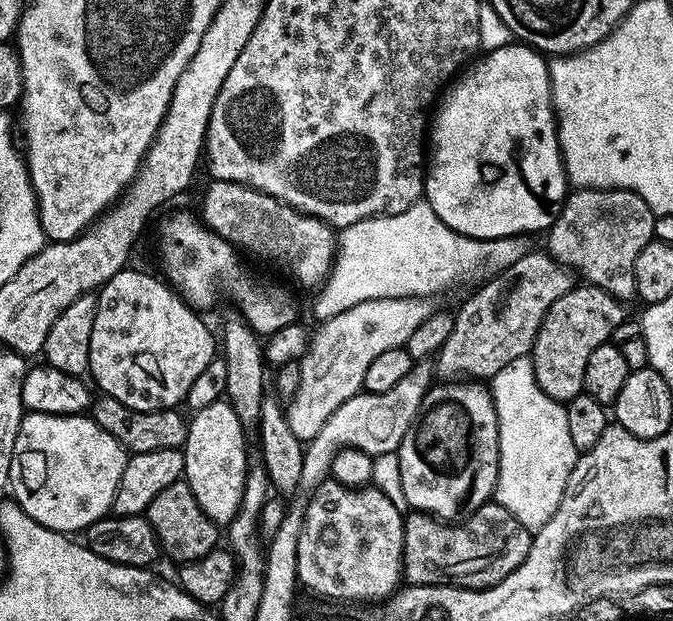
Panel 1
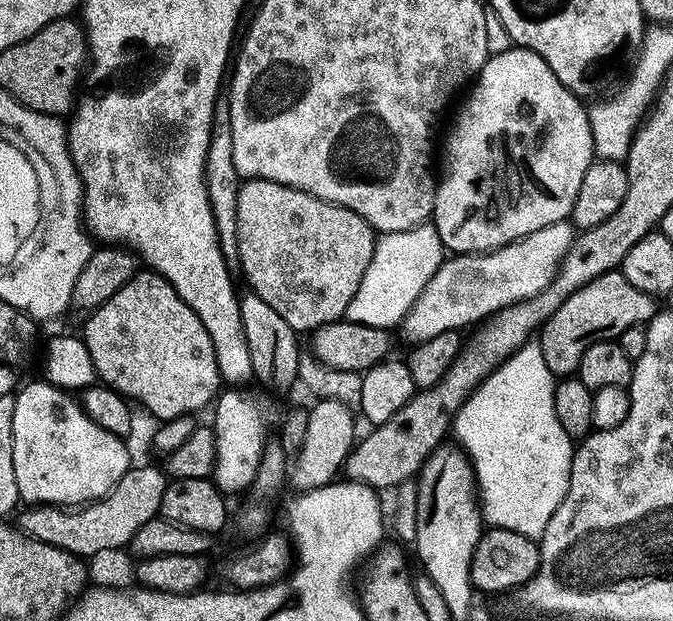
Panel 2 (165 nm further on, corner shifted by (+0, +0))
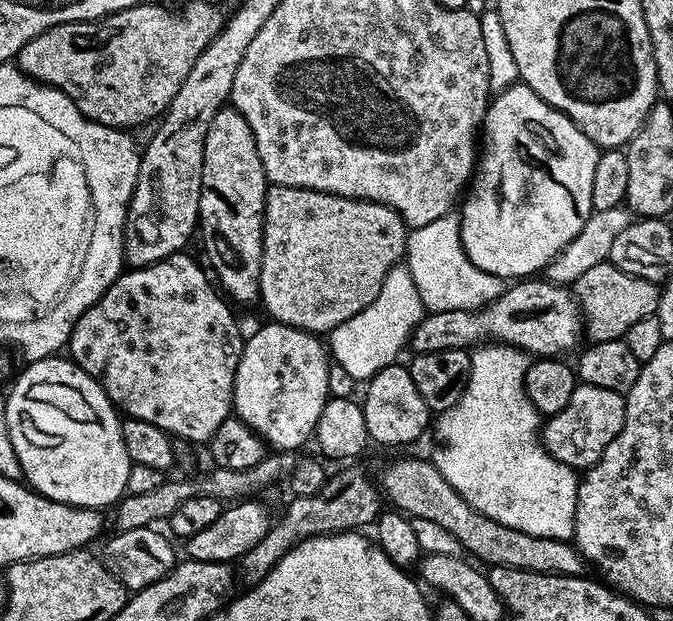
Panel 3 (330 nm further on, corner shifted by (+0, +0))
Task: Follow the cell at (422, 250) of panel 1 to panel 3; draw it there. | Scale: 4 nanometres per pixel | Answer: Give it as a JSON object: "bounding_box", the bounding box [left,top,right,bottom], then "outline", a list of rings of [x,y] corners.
{"bounding_box":[326,266,426,382],"outline":[[[397,266],[386,274],[382,282],[382,290],[378,290],[378,298],[366,306],[354,318],[342,322],[332,329],[326,344],[330,349],[331,359],[352,380],[367,382],[378,370],[387,364],[397,363],[399,354],[411,341],[412,332],[418,322],[426,315],[422,290],[414,282],[407,266]]]}

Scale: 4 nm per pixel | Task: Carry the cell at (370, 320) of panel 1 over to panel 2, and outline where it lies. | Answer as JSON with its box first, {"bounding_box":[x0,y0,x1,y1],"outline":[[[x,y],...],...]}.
{"bounding_box":[402,220,574,346],"outline":[[[568,220],[554,222],[550,226],[542,226],[542,230],[534,230],[534,234],[526,234],[514,242],[501,248],[493,248],[490,252],[475,254],[456,254],[445,259],[439,270],[426,282],[422,294],[412,303],[412,309],[404,315],[402,329],[409,345],[415,346],[426,342],[426,338],[434,338],[434,334],[442,334],[442,330],[464,330],[467,324],[479,325],[495,312],[501,312],[506,306],[517,304],[526,298],[534,298],[556,277],[564,255],[570,250],[574,239],[574,228]]]}

